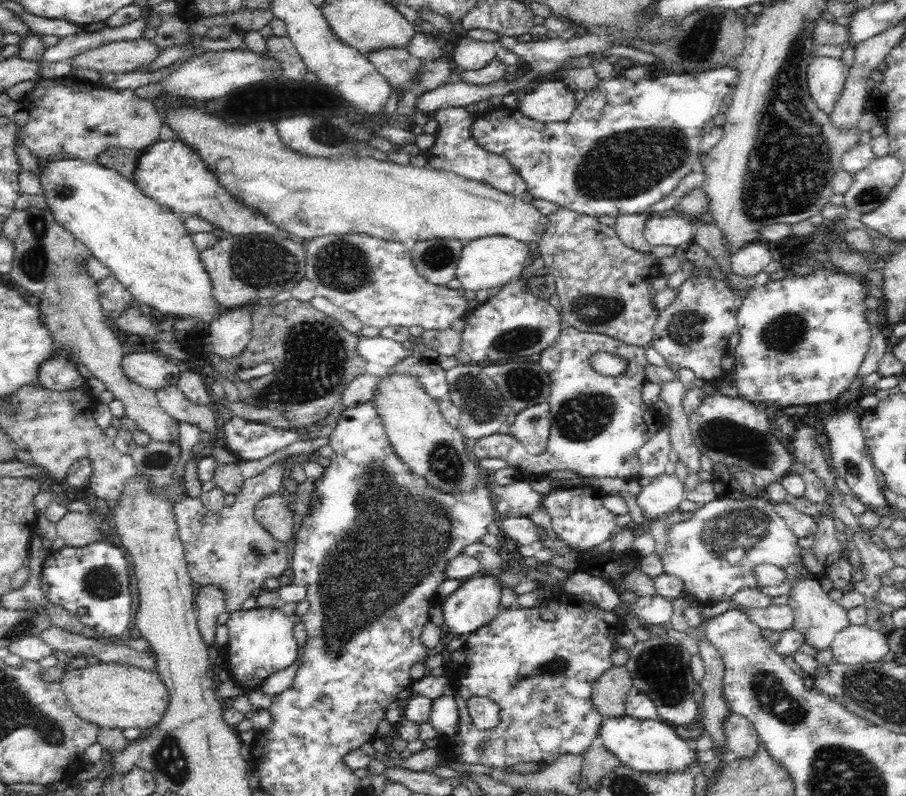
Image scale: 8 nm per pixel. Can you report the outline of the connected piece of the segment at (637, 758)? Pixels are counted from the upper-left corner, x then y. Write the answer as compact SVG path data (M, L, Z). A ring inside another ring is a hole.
M625 714L603 719L597 742L610 749L622 765L640 772L684 772L698 762L695 739L680 738L674 726L660 718L642 720Z

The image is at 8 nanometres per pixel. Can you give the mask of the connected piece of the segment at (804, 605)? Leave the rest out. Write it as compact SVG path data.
M812 573L800 574L800 578L791 584L789 588L788 604L792 607L795 620L792 629L798 629L804 633L804 643L814 647L814 656L821 650L831 646L835 636L851 624L847 610L824 592L820 585L820 577Z

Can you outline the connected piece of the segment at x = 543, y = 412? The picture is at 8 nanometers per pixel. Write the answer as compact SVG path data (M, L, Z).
M534 404L518 412L510 426L510 435L520 441L532 455L545 452L551 432L549 404Z

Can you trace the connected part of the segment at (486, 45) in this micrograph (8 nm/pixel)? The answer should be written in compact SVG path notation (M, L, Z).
M465 37L456 44L452 58L461 71L478 70L497 58L496 42L472 40Z

